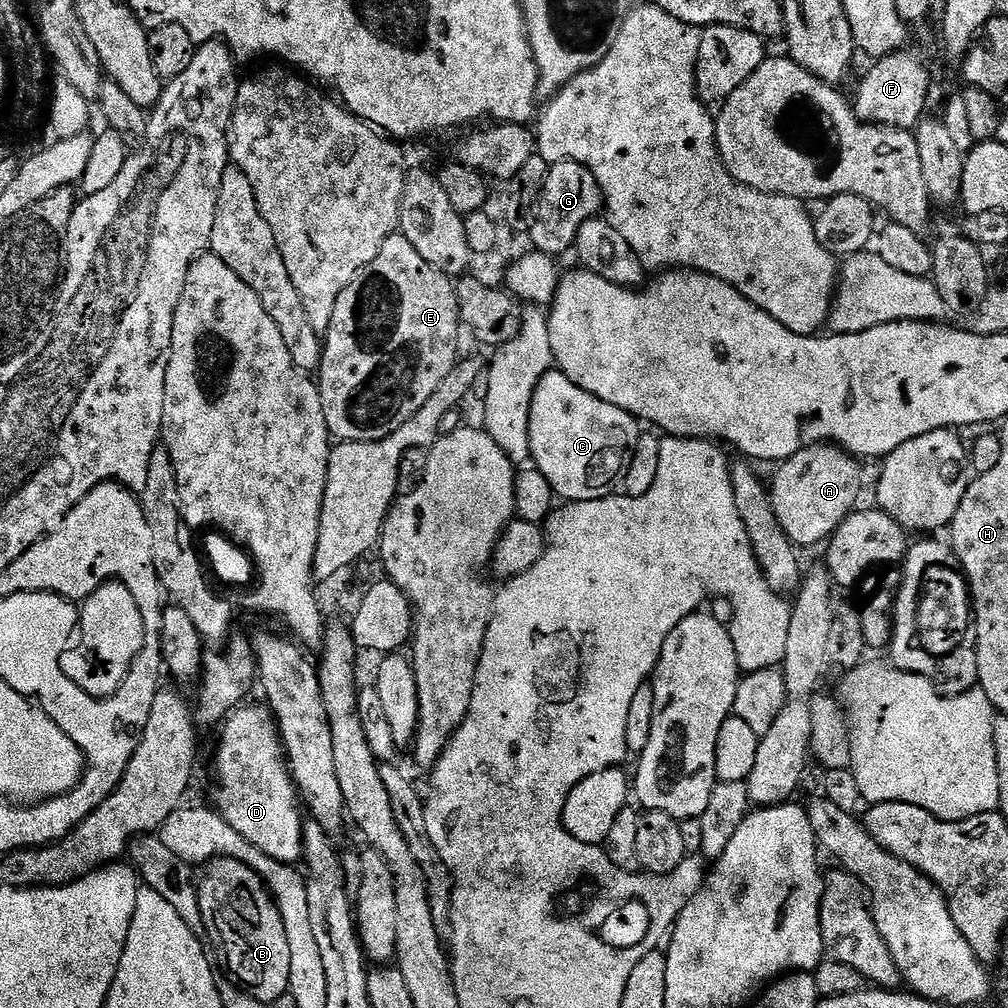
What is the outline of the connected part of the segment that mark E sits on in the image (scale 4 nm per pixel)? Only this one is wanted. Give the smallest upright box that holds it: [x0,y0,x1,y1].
[318,234,462,442]

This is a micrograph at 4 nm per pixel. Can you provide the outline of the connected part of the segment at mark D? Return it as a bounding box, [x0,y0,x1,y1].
[215,704,304,863]

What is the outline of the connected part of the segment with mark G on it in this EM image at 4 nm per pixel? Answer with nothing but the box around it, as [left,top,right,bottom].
[527,160,604,258]

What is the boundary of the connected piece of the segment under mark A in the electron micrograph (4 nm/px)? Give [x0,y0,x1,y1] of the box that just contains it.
[770,444,864,549]

